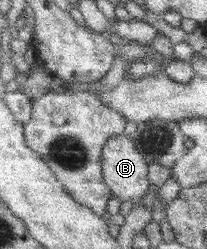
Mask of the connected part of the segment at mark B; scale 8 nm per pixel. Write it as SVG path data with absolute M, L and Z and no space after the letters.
M118 134L109 139L108 144L102 152L104 162L105 182L112 189L112 196L121 201L129 202L135 205L139 200L145 198L145 194L149 192L149 186L152 182L149 178L149 163L144 157L144 153L137 148L135 141L131 136Z

